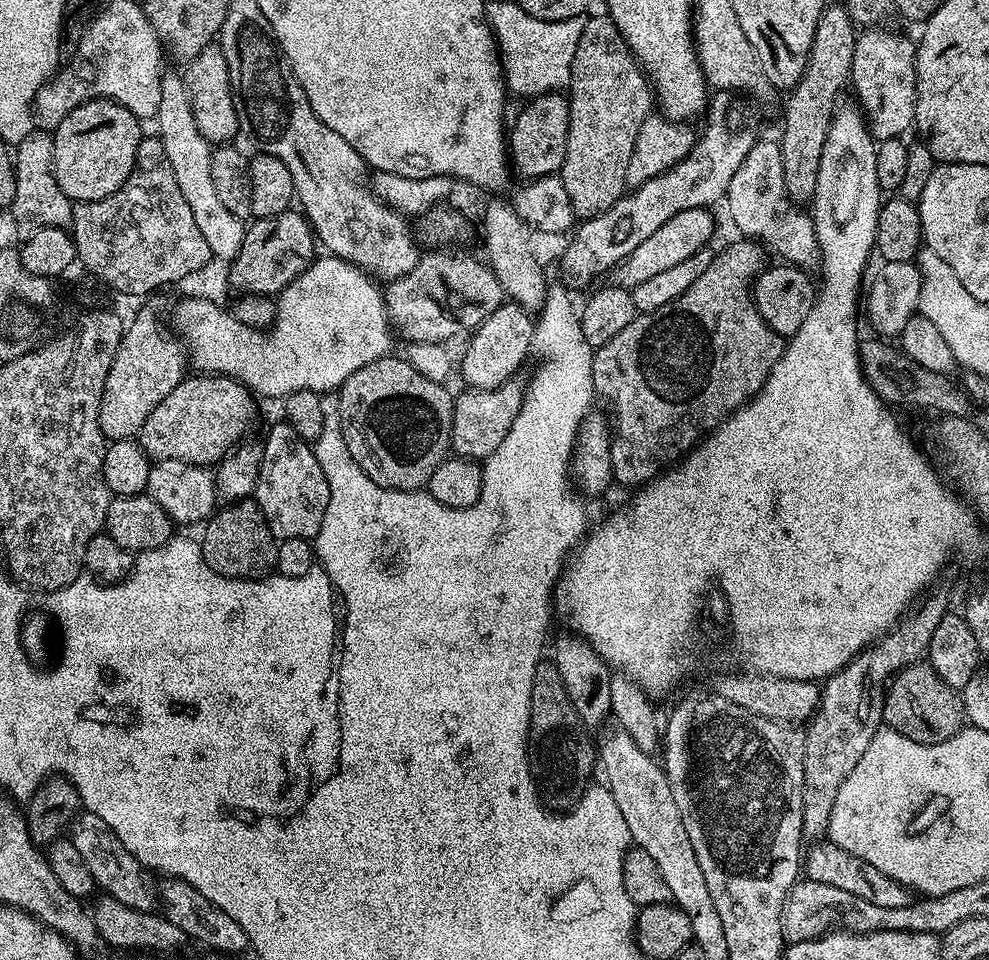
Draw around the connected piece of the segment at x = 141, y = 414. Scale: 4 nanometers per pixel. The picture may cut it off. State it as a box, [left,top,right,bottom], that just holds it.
[100,308,186,441]

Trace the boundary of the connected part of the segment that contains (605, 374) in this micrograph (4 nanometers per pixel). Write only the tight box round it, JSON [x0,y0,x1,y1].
[592,238,786,486]

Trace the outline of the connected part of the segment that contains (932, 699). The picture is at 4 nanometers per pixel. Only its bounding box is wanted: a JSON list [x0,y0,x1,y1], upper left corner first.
[883,664,965,744]

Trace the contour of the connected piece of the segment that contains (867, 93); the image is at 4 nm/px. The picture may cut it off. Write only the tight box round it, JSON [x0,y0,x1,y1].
[850,26,916,142]

